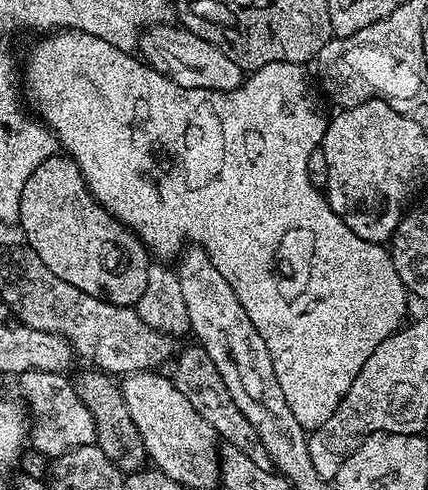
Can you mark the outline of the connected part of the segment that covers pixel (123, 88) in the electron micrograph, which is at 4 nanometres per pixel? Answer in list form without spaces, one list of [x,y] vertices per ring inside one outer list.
[[[59,30],[39,38],[42,39],[31,48],[30,55],[26,58],[26,70],[24,66],[25,97],[34,101],[33,109],[37,117],[50,127],[54,137],[58,139],[59,147],[78,165],[92,196],[108,213],[116,216],[116,220],[126,225],[155,259],[174,260],[181,255],[187,244],[199,246],[212,260],[212,264],[220,268],[228,284],[232,284],[236,300],[240,300],[244,312],[248,312],[248,320],[252,320],[260,336],[264,336],[264,344],[268,344],[268,352],[276,368],[276,380],[280,380],[280,388],[284,388],[284,400],[288,400],[292,416],[296,416],[296,420],[300,420],[300,424],[308,432],[324,424],[328,416],[336,412],[348,388],[352,388],[352,380],[356,380],[356,372],[364,368],[364,360],[368,360],[368,356],[376,352],[376,344],[399,329],[400,323],[407,317],[408,291],[392,264],[389,249],[376,242],[360,240],[360,236],[356,236],[356,232],[352,232],[352,228],[348,228],[342,223],[340,216],[332,212],[323,191],[314,186],[312,180],[308,180],[308,156],[322,145],[328,114],[322,111],[323,99],[316,93],[312,82],[310,87],[310,82],[302,71],[305,69],[297,62],[273,62],[264,64],[264,68],[243,77],[241,86],[234,90],[184,88],[168,80],[168,76],[153,70],[146,61],[131,51],[116,48],[108,44],[108,40],[100,40],[88,32]]]

